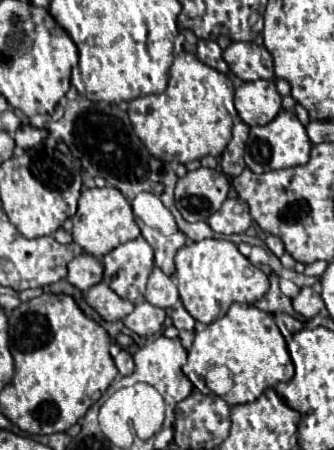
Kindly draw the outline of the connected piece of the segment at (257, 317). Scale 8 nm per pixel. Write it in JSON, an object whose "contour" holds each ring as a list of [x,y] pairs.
{"contour":[[[238,302],[230,306],[226,316],[214,320],[202,332],[196,332],[194,346],[188,352],[188,362],[182,370],[188,376],[188,380],[204,394],[204,378],[208,370],[220,364],[226,364],[234,374],[234,388],[224,396],[224,400],[230,406],[254,402],[266,388],[272,388],[278,382],[288,382],[294,374],[294,364],[288,354],[286,340],[274,324],[274,318],[270,314],[264,314],[256,306]]]}

